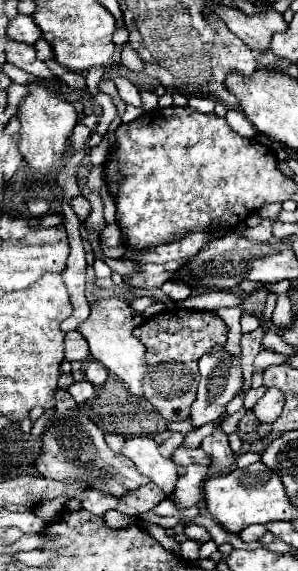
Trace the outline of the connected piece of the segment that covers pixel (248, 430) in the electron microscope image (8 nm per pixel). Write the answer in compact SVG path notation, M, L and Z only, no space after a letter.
M247 410L247 414L239 422L239 434L241 434L241 438L245 438L245 440L259 440L261 436L257 432L257 426L259 426L257 416L253 414L253 410Z

